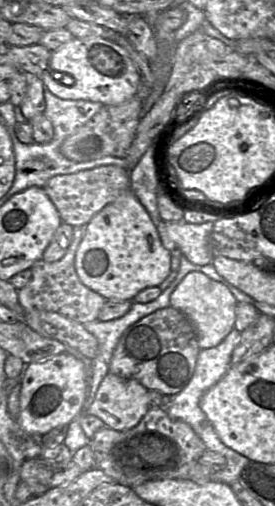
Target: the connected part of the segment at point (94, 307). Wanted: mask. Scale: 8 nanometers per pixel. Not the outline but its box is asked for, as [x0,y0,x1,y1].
[18,226,107,324]

